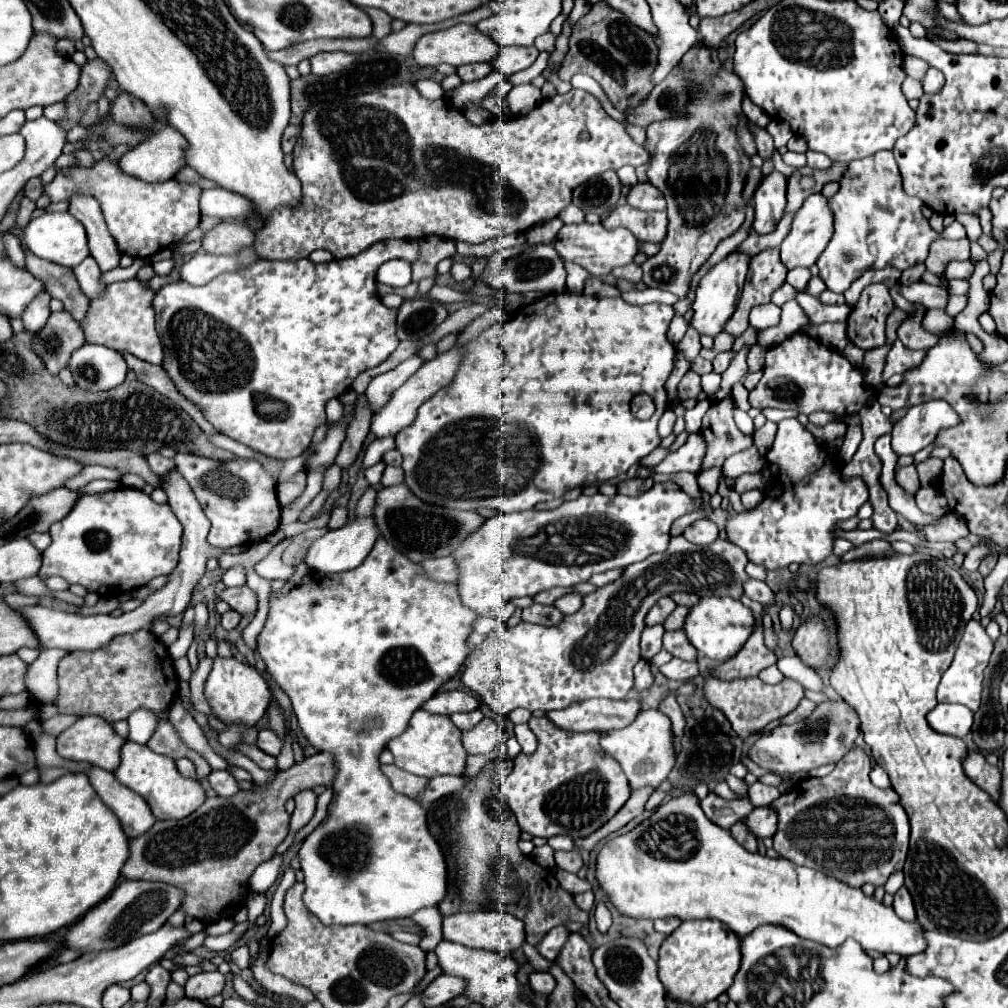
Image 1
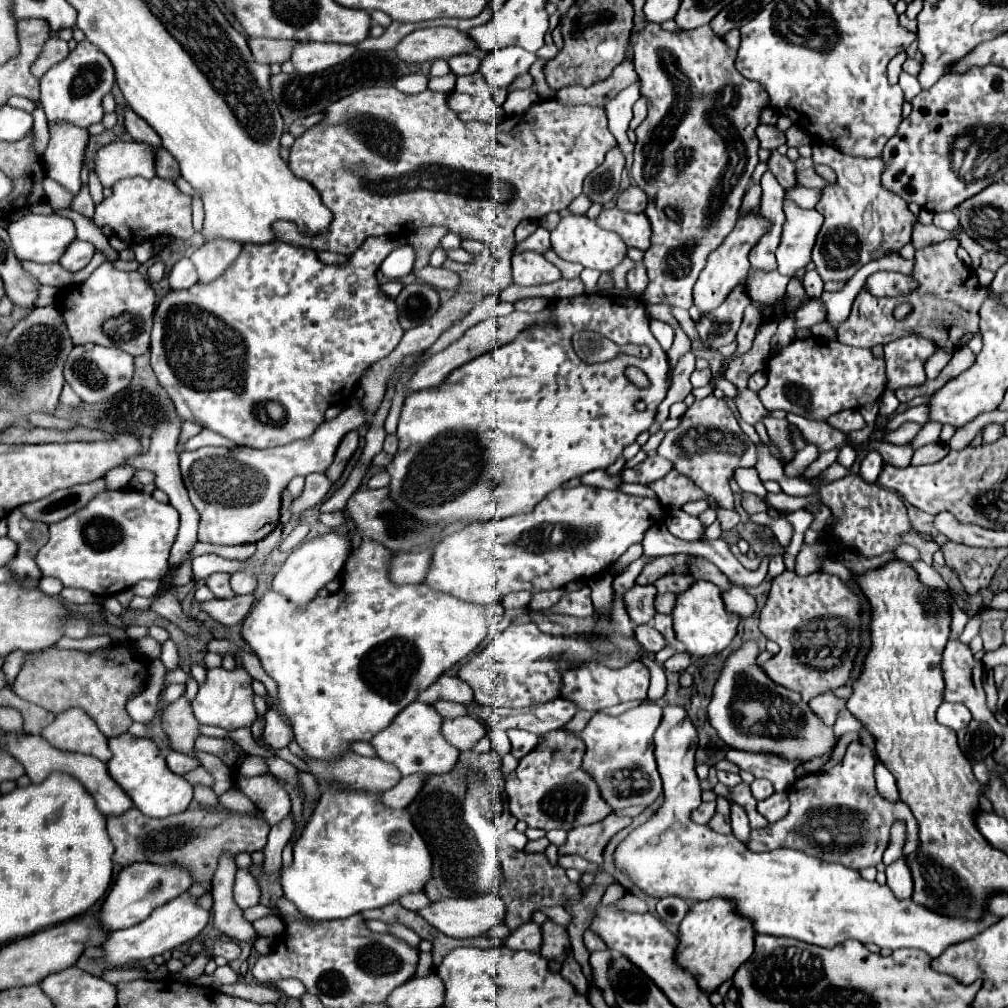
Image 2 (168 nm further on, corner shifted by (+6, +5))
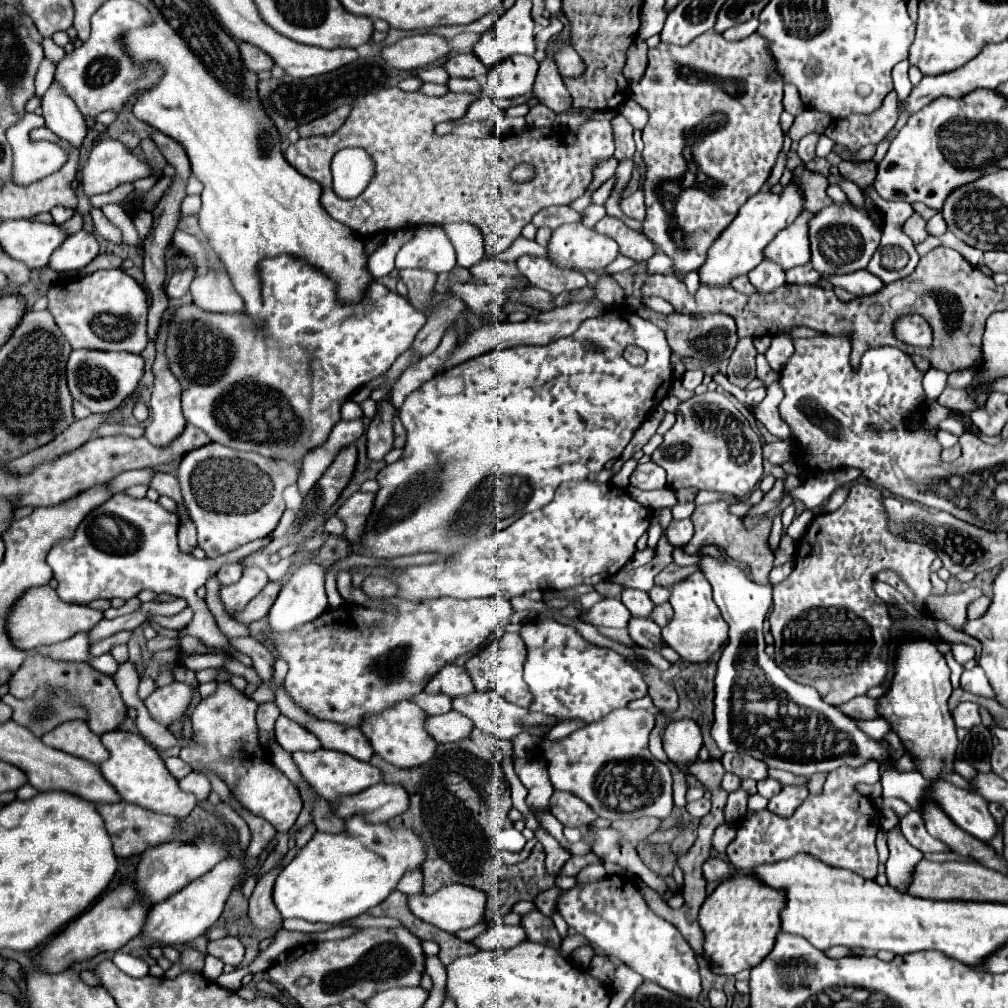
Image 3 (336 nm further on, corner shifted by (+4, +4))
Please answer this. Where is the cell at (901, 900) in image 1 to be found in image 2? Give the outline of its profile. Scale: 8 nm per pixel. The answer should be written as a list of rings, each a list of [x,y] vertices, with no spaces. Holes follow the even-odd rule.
[[[905,855],[899,857],[895,863],[887,865],[885,875],[887,875],[887,885],[891,887],[891,891],[897,899],[909,899],[913,895],[913,877],[907,867]]]

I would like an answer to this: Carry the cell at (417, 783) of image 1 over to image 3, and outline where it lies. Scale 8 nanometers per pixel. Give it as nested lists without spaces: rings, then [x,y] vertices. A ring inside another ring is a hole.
[[[319,748],[315,752],[295,752],[291,756],[293,756],[293,762],[297,764],[301,776],[311,784],[311,788],[319,796],[323,796],[331,804],[339,802],[343,796],[353,796],[357,792],[363,792],[363,790],[371,788],[373,784],[383,782],[383,772],[373,768],[373,764],[361,762],[361,760],[357,760],[349,754],[343,754],[343,752]]]

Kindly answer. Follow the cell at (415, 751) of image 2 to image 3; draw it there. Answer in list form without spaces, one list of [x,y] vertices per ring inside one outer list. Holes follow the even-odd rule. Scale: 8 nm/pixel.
[[[403,700],[393,708],[381,712],[379,716],[369,716],[369,720],[361,726],[361,730],[371,742],[377,756],[383,756],[383,760],[395,764],[397,768],[415,768],[415,764],[425,764],[427,760],[431,760],[437,748],[437,742],[431,740],[431,736],[427,736],[423,720],[427,720],[427,714],[417,704]]]

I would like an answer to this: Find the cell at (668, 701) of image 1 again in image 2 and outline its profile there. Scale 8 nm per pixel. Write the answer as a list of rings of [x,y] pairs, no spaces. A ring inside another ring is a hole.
[[[663,707],[663,721],[655,731],[655,759],[659,765],[659,773],[665,789],[665,803],[659,811],[635,829],[615,851],[615,863],[621,871],[629,875],[629,879],[651,897],[669,897],[677,895],[691,901],[707,901],[713,897],[723,897],[735,901],[741,915],[755,921],[757,933],[777,935],[777,937],[793,937],[805,943],[813,943],[819,947],[835,947],[847,939],[855,939],[859,943],[875,943],[877,947],[889,949],[923,949],[933,957],[939,957],[947,947],[957,945],[961,941],[973,939],[987,927],[999,921],[997,915],[983,915],[977,921],[963,917],[949,917],[935,913],[923,905],[917,905],[913,899],[897,899],[887,885],[879,885],[877,881],[865,881],[857,871],[841,865],[829,863],[819,857],[811,857],[799,849],[773,849],[767,853],[753,853],[733,835],[719,835],[711,831],[707,825],[697,825],[689,819],[691,811],[701,805],[701,787],[699,777],[695,773],[695,751],[699,747],[697,731],[683,707]]]

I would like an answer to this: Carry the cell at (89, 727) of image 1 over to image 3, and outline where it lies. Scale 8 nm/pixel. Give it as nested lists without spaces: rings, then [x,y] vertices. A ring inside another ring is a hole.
[[[81,720],[63,722],[59,724],[59,728],[53,728],[51,732],[47,732],[47,736],[43,736],[41,740],[57,750],[63,750],[67,754],[79,756],[95,764],[101,764],[109,758],[109,752],[103,746],[101,738],[89,730],[87,722],[81,722]]]

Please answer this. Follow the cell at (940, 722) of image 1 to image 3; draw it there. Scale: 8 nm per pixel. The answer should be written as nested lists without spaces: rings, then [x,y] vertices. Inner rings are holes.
[[[961,702],[961,704],[953,710],[951,716],[953,716],[957,728],[967,728],[967,730],[981,722],[981,718],[979,718],[979,708],[977,708],[975,702]]]

